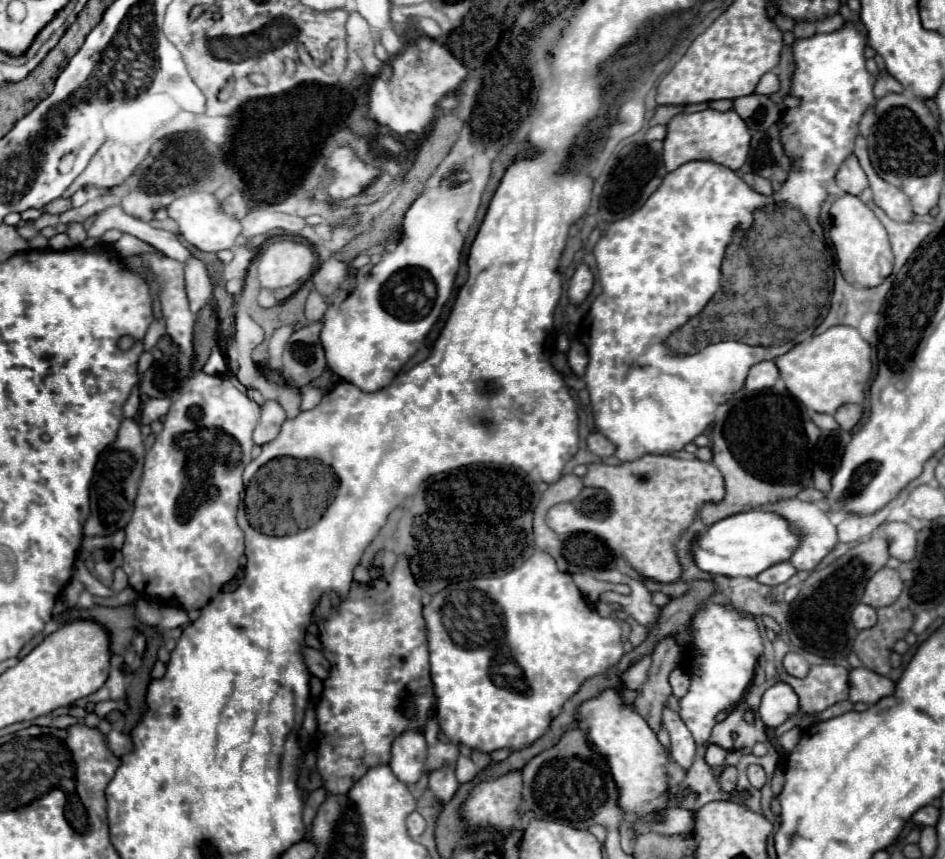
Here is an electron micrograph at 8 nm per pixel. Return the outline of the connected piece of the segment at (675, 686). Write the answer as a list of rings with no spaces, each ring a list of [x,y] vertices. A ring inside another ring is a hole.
[[[677,667],[677,669],[671,673],[669,683],[671,683],[673,693],[675,693],[677,697],[683,697],[683,695],[687,693],[687,689],[689,689],[689,675],[687,675],[683,669]]]

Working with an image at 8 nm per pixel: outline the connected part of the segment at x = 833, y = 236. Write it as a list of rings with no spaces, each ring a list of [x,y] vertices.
[[[841,195],[829,209],[833,225],[829,229],[829,241],[835,247],[837,265],[841,275],[849,283],[857,283],[863,287],[879,285],[893,269],[893,253],[887,239],[887,231],[883,229],[881,221],[875,217],[873,209],[865,205],[857,195]]]

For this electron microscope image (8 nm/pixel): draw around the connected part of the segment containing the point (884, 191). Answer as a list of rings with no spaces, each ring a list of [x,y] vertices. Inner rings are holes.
[[[861,137],[857,139],[855,153],[857,153],[859,161],[861,161],[863,171],[865,171],[867,177],[869,177],[869,183],[871,183],[871,189],[873,189],[873,201],[875,201],[893,221],[899,221],[899,223],[909,223],[909,221],[913,221],[915,213],[913,213],[913,209],[911,209],[909,197],[907,197],[901,189],[889,185],[889,183],[883,181],[879,175],[875,175],[871,163],[869,163],[869,157],[867,157],[865,139],[861,139]]]

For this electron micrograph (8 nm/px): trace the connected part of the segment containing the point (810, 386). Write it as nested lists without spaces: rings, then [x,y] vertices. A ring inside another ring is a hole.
[[[837,325],[821,335],[811,337],[807,343],[795,345],[789,353],[775,359],[781,379],[787,389],[811,411],[835,413],[841,405],[863,403],[865,385],[871,379],[871,345],[859,335],[855,327]]]

